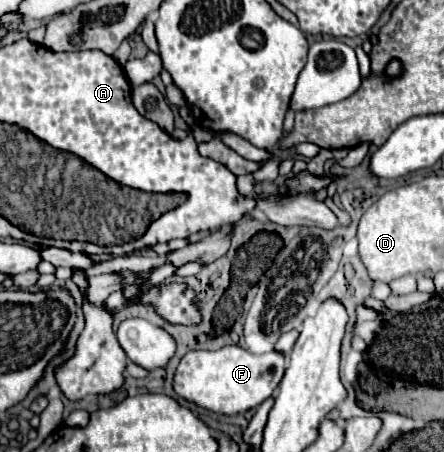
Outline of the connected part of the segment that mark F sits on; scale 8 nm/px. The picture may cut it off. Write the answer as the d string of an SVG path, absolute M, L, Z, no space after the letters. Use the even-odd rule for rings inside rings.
M228 345L218 351L188 351L176 367L174 393L202 409L222 415L236 415L258 407L264 399L268 399L282 375L284 355L278 351L254 355L238 345Z

